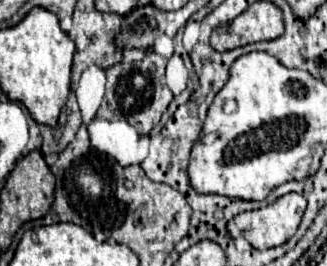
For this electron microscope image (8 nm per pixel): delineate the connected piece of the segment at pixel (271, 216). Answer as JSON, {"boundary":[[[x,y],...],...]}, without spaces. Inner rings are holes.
{"boundary":[[[286,194],[282,198],[278,198],[276,202],[264,206],[264,208],[258,208],[258,210],[250,210],[250,212],[242,212],[238,216],[234,216],[234,220],[230,220],[228,228],[230,228],[230,234],[234,238],[242,236],[246,238],[256,250],[268,250],[268,248],[274,248],[274,246],[280,246],[284,244],[288,238],[292,238],[300,226],[300,220],[304,216],[304,210],[306,210],[306,200],[304,196],[300,194]]]}

